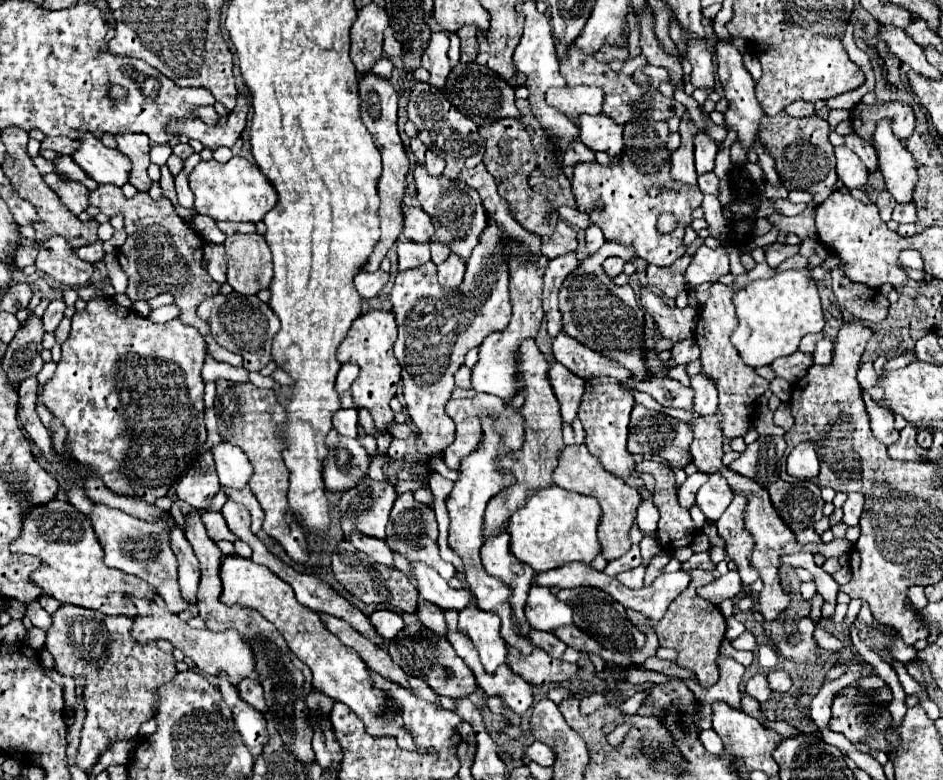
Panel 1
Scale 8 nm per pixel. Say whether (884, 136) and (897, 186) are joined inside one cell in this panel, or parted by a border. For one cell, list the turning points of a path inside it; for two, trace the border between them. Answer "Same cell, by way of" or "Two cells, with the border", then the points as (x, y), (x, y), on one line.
Same cell, by way of (895, 161)

